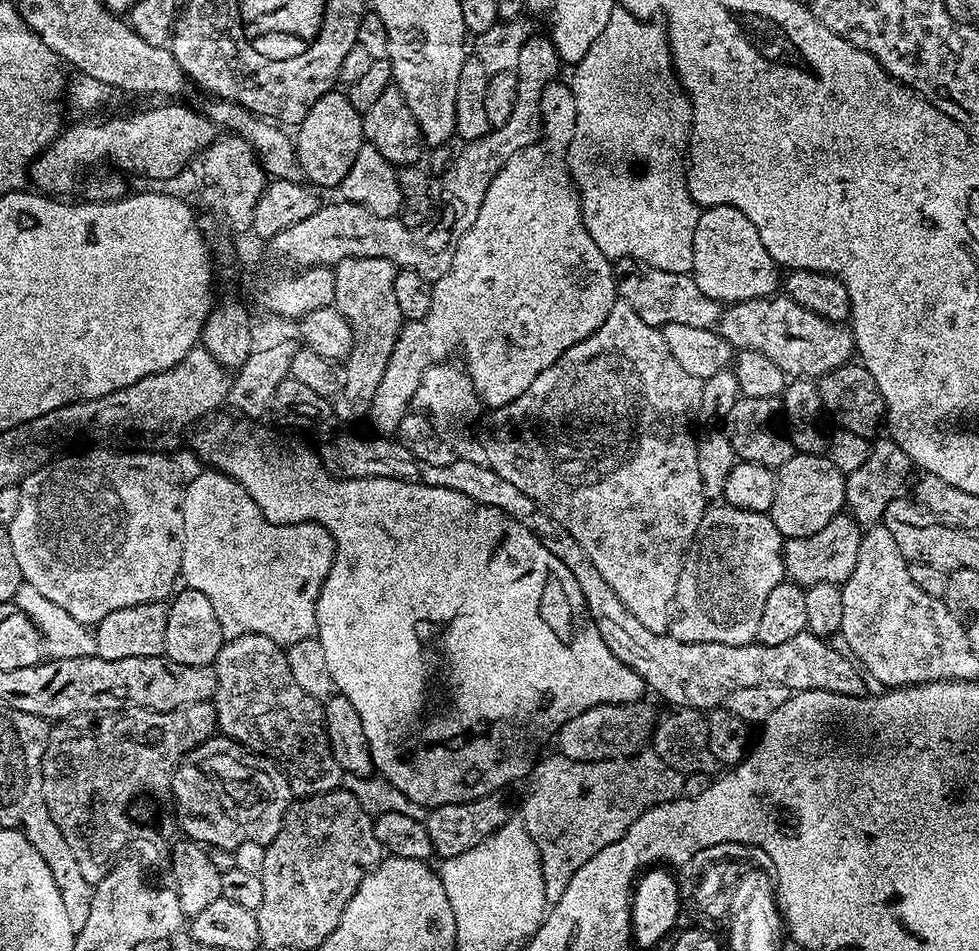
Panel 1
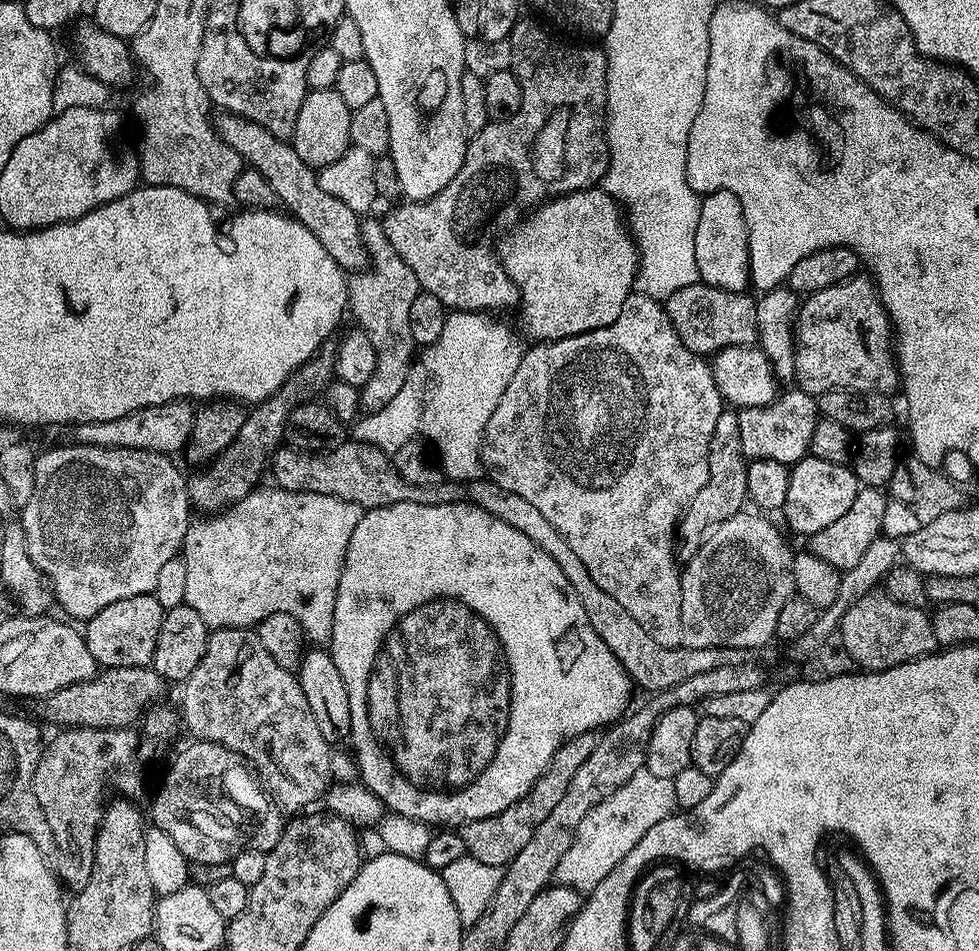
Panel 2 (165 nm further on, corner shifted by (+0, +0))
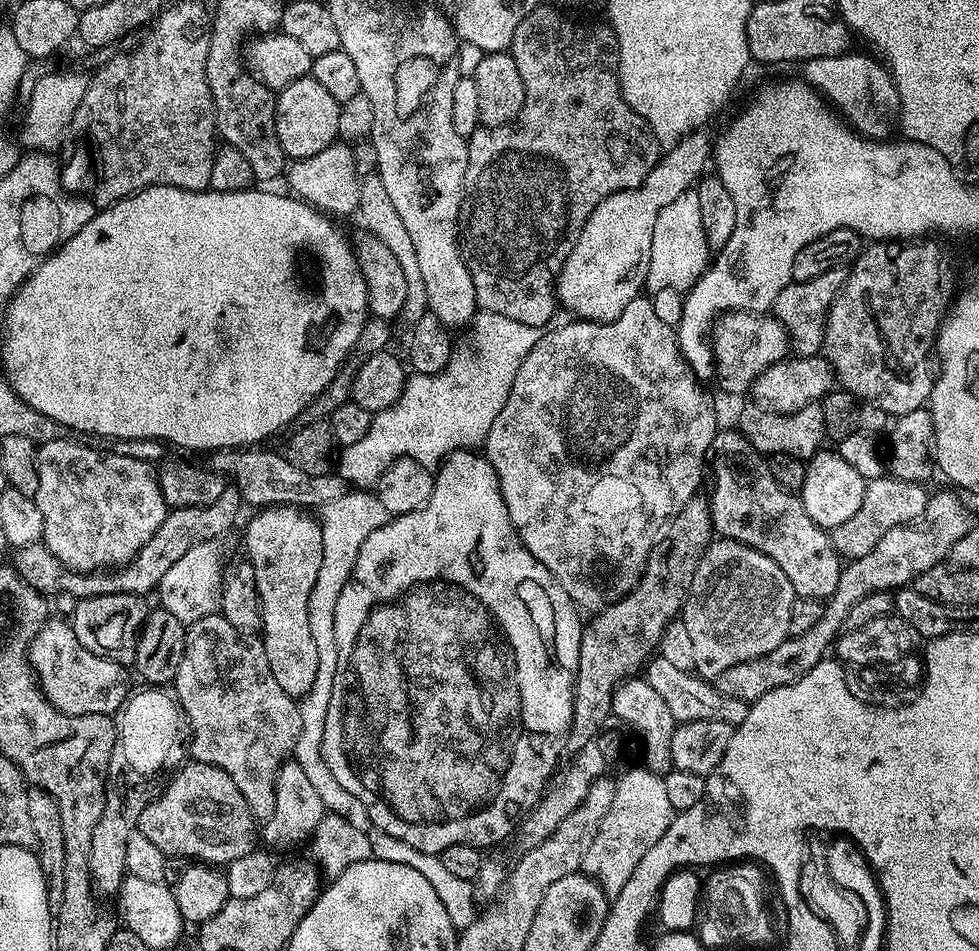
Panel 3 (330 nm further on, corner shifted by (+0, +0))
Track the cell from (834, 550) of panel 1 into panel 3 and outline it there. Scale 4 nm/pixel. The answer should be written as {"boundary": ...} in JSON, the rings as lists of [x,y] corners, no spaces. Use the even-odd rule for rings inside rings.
{"boundary":[[[890,474],[867,481],[862,494],[862,506],[858,506],[858,511],[847,522],[842,522],[842,526],[834,526],[830,530],[834,550],[845,561],[857,560],[870,554],[870,550],[874,550],[874,546],[882,539],[882,534],[889,533],[899,524],[919,521],[928,505],[929,495],[925,485],[899,480]]]}

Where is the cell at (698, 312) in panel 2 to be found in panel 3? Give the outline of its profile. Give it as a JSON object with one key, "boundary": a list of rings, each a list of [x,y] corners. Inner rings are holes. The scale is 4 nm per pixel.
{"boundary":[[[725,312],[721,314],[712,326],[710,343],[715,379],[720,379],[721,390],[729,392],[732,396],[740,396],[743,392],[745,394],[751,393],[752,383],[756,381],[758,374],[762,374],[762,370],[766,370],[785,359],[790,352],[788,335],[782,322],[778,322],[775,316],[763,312]]]}

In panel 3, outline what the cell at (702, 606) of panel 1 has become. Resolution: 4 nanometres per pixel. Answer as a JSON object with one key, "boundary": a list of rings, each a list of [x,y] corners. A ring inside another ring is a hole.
{"boundary":[[[723,538],[713,539],[702,554],[702,562],[698,562],[698,570],[694,574],[694,582],[682,613],[694,646],[695,671],[705,678],[715,678],[722,674],[722,670],[738,666],[738,662],[762,658],[762,654],[770,654],[770,650],[782,646],[782,642],[789,639],[790,606],[796,597],[796,591],[790,586],[790,578],[782,574],[778,562],[754,550],[749,544]]]}

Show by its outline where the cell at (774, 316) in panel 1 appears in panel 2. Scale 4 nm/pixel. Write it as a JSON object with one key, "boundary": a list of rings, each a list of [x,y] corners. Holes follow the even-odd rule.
{"boundary":[[[857,274],[826,290],[807,293],[794,316],[794,335],[795,383],[802,391],[809,392],[812,396],[819,398],[823,392],[835,388],[850,388],[853,392],[892,394],[895,388],[897,391],[901,387],[900,369],[896,367],[894,333],[871,275]]]}

